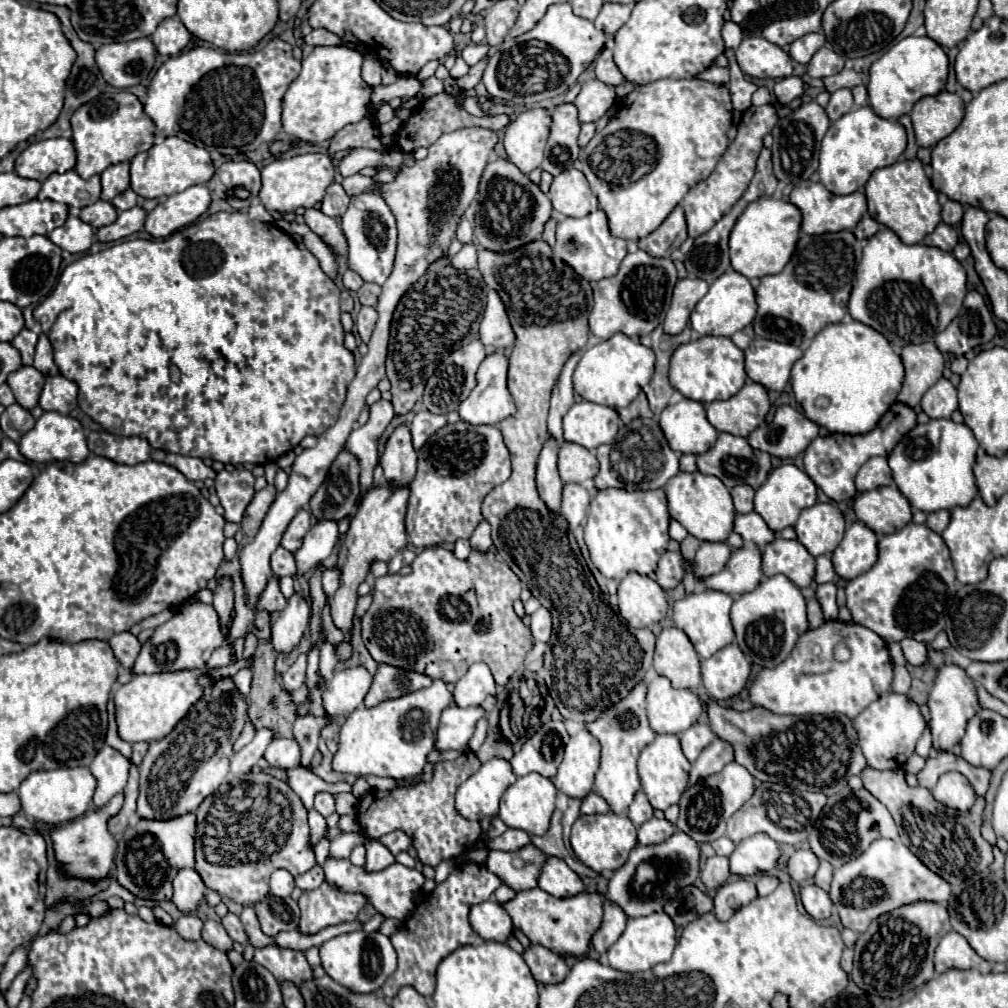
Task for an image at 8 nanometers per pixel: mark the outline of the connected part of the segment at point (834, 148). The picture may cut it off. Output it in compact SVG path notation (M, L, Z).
M868 105L852 109L830 125L820 149L820 183L834 195L848 195L866 185L876 169L894 165L906 149L906 131L898 121L878 117Z

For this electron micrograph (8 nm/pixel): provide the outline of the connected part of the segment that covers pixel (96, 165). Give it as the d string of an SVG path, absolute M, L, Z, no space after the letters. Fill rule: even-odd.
M128 91L102 93L90 103L78 107L70 119L72 143L78 155L76 173L84 179L100 175L106 167L130 161L136 153L148 151L154 145L154 125L144 113L142 103Z

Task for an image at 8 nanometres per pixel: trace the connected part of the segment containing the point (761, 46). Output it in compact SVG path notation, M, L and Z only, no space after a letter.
M746 37L734 53L740 69L750 77L782 79L792 75L788 53L764 37Z

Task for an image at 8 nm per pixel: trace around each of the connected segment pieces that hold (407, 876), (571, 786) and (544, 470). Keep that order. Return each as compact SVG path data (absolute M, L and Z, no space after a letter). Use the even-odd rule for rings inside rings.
M326 859L324 863L324 873L326 873L326 881L330 885L334 885L338 891L342 893L362 893L372 907L376 909L376 913L380 913L384 919L398 919L404 921L412 915L414 911L414 893L418 893L426 881L426 877L418 871L418 869L410 869L402 863L392 863L390 867L378 871L378 873L370 873L362 867L352 865L348 859Z
M582 729L570 739L570 743L564 749L564 759L554 779L556 789L566 793L568 797L586 797L592 791L598 763L600 741L588 729Z
M548 435L548 439L544 441L544 447L540 451L538 457L538 469L536 469L536 487L538 493L542 497L542 501L552 509L558 511L560 509L560 497L562 497L562 479L558 475L558 467L556 467L556 457L558 457L558 441Z

